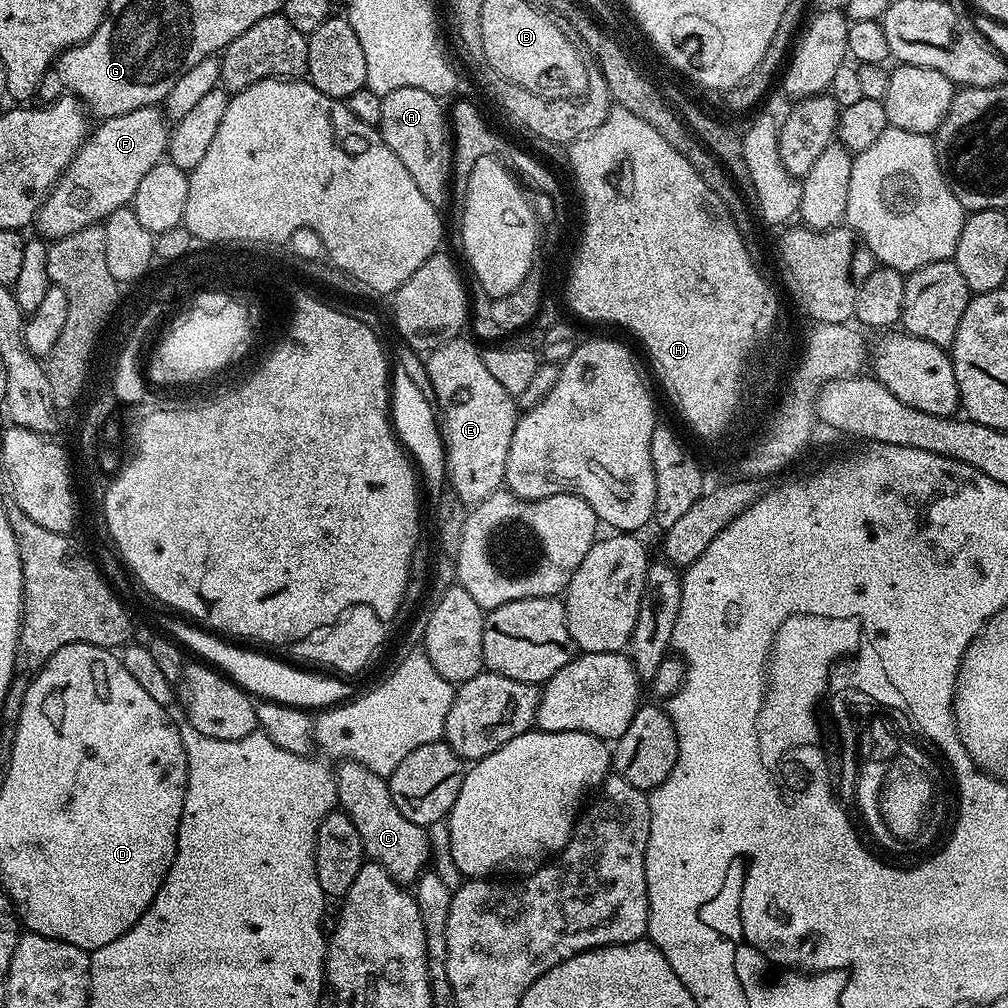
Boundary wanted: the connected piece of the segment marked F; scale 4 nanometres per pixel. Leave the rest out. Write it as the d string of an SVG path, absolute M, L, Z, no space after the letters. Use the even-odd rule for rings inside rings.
M156 106L110 116L97 128L95 125L68 169L44 197L34 221L34 228L41 232L37 233L52 242L60 240L83 228L99 225L115 208L131 205L146 170L165 159L169 135L169 121Z

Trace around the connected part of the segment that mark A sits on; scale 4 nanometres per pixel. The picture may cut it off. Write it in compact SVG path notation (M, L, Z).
M403 88L394 90L382 98L382 118L378 125L380 136L398 154L398 162L410 170L414 186L426 194L438 210L450 199L453 184L453 138L450 135L450 120L441 101L426 90Z

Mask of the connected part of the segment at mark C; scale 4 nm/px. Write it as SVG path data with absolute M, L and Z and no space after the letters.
M352 758L335 769L336 798L339 807L354 822L362 838L365 857L373 864L380 864L399 884L411 885L421 872L429 867L428 855L432 844L428 841L425 825L402 818L398 806L390 798L385 777L374 774L359 759Z

